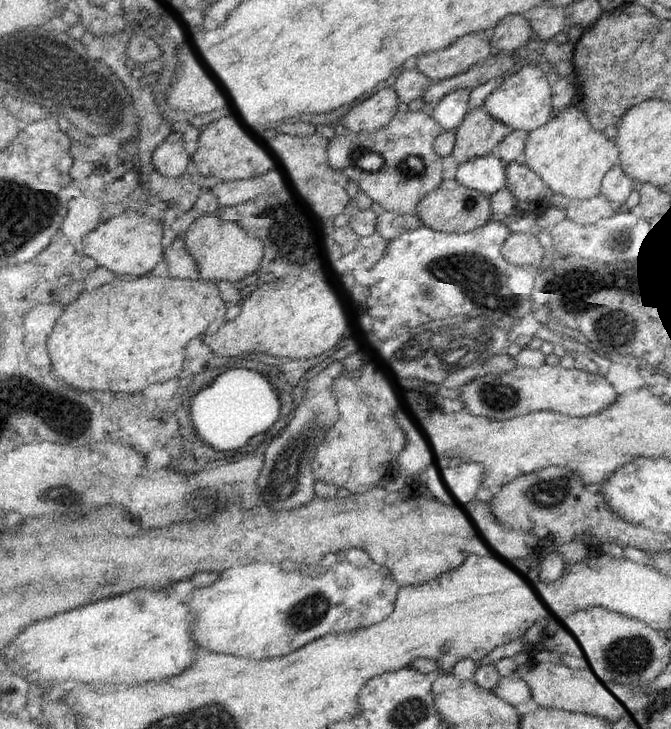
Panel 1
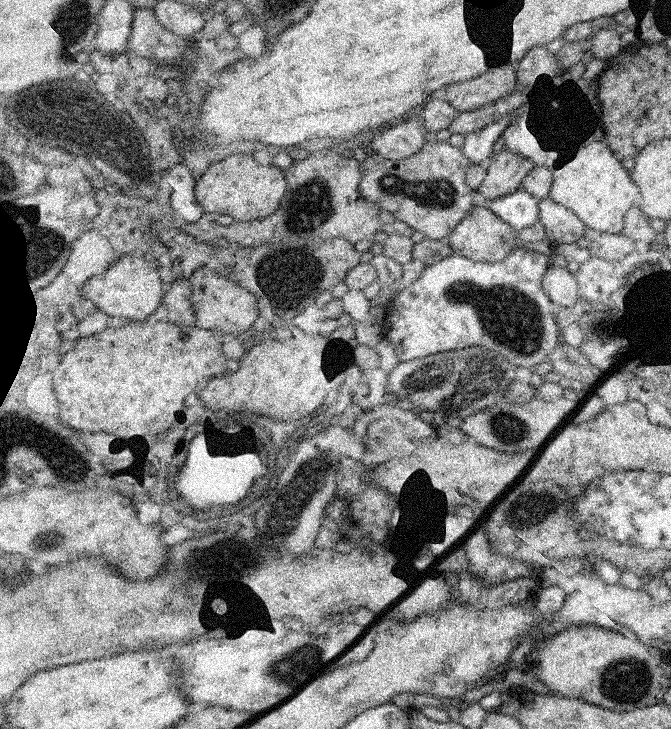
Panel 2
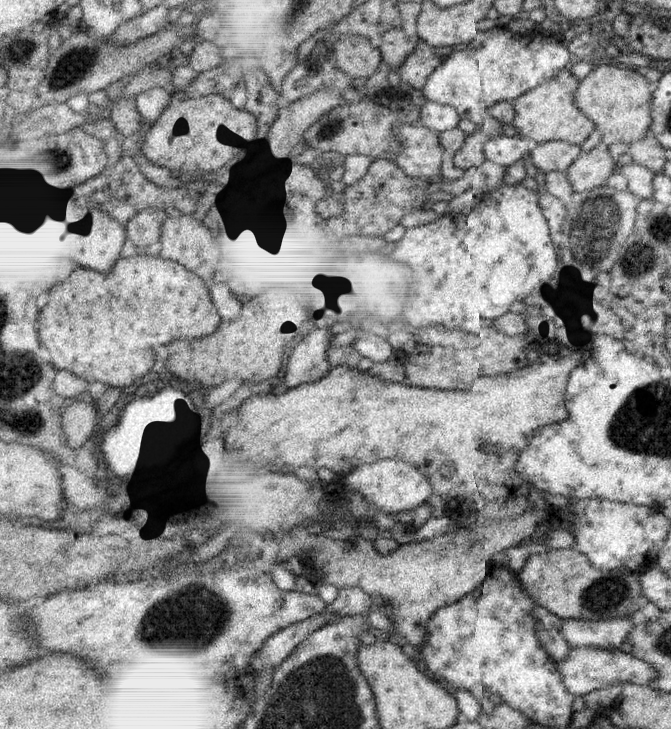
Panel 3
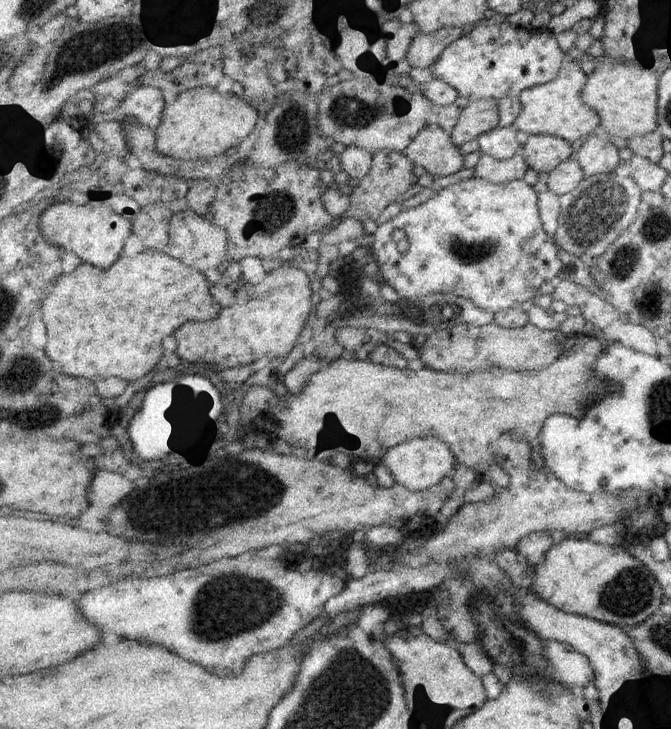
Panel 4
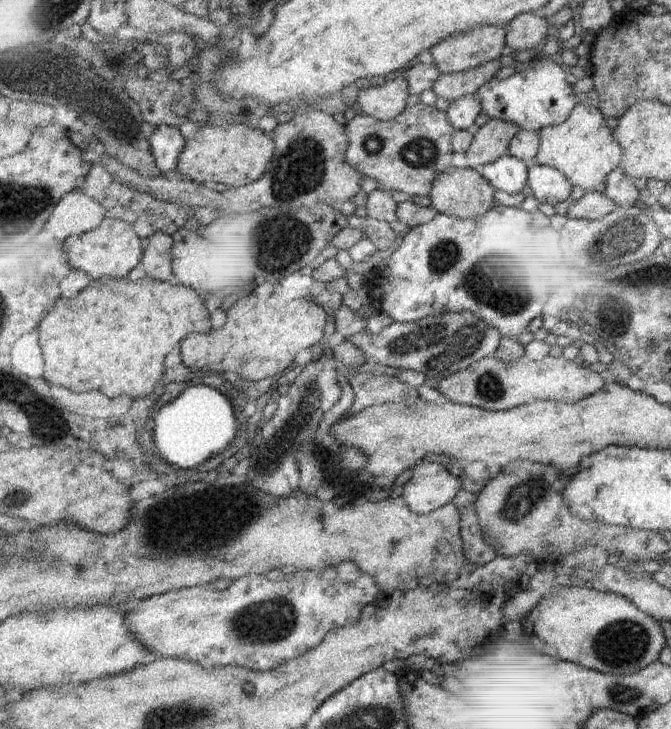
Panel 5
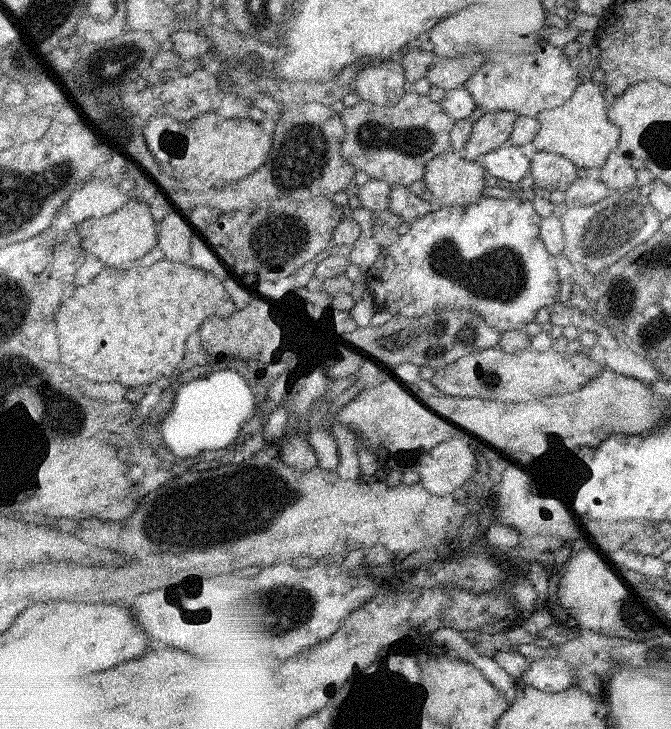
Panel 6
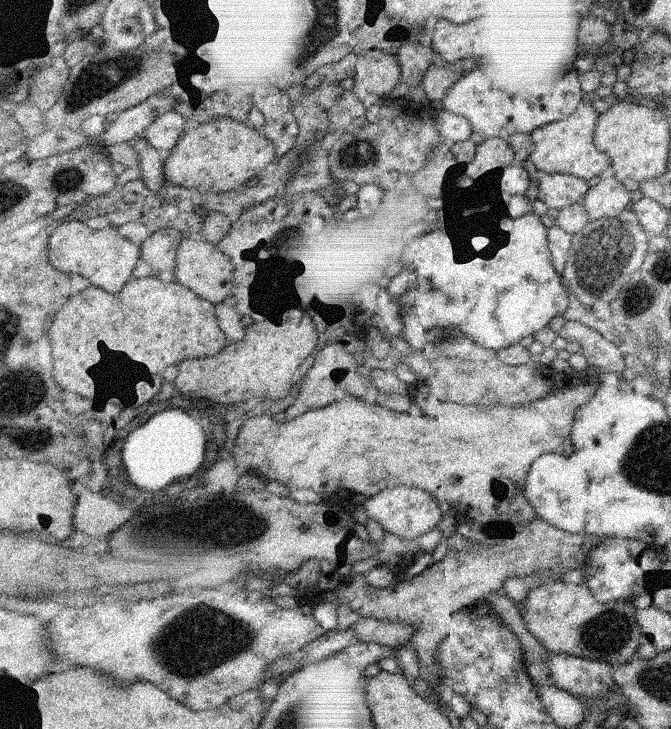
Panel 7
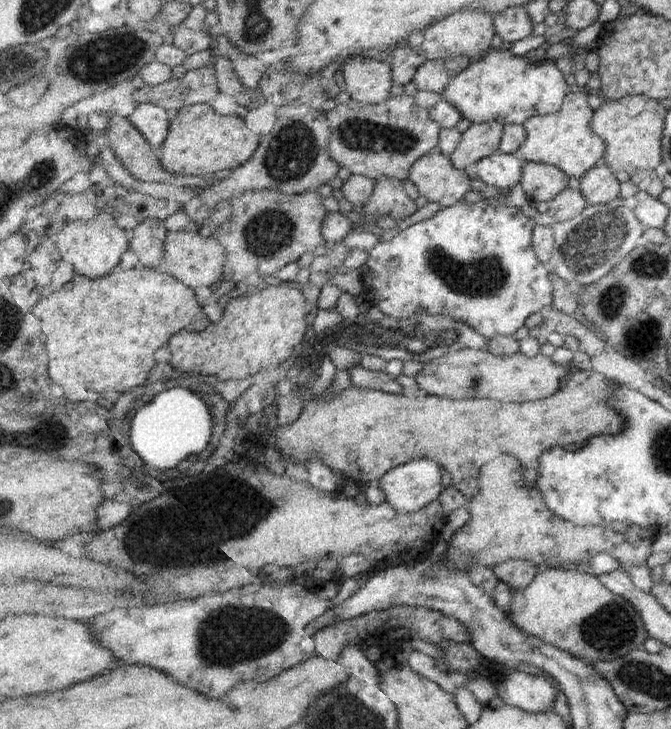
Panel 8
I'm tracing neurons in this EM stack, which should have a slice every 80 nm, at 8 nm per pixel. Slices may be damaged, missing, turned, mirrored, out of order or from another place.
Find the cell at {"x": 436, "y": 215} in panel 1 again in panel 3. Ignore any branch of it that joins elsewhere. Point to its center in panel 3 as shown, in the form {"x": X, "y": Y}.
{"x": 421, "y": 158}

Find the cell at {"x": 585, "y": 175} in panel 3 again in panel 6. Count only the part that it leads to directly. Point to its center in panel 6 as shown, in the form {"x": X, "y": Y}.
{"x": 617, "y": 174}

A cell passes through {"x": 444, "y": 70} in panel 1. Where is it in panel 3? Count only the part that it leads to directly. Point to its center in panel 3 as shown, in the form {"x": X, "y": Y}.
{"x": 443, "y": 28}

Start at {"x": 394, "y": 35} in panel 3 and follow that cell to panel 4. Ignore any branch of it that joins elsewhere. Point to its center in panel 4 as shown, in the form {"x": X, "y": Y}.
{"x": 399, "y": 36}

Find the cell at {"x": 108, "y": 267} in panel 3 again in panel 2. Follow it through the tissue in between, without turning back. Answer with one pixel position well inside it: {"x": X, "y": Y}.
{"x": 133, "y": 290}

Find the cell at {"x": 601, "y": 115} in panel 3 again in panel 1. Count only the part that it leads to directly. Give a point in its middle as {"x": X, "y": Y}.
{"x": 650, "y": 135}

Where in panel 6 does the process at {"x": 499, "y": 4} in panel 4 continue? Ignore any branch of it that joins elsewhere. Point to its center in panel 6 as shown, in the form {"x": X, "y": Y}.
{"x": 528, "y": 16}

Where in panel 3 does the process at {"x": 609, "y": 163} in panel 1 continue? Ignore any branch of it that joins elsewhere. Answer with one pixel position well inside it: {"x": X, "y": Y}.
{"x": 550, "y": 113}

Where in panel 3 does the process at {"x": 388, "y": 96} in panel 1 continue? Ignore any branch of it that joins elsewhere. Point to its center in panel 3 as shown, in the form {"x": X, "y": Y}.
{"x": 354, "y": 54}

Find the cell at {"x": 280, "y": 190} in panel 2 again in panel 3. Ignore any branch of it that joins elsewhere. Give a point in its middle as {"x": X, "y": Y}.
{"x": 199, "y": 136}

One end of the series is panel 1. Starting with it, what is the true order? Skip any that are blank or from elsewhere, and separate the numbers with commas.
1, 2, 5, 6, 8, 4, 7, 3

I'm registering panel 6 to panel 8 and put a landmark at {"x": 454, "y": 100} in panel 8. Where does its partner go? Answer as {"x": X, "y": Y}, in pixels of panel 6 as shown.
{"x": 462, "y": 95}

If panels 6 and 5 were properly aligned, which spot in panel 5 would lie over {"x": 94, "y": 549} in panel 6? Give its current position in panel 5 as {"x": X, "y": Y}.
{"x": 72, "y": 558}

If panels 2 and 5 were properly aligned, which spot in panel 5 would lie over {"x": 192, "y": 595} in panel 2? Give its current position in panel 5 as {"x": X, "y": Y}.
{"x": 172, "y": 547}

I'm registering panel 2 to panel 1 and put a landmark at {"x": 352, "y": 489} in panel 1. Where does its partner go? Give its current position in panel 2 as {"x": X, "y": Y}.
{"x": 349, "y": 546}

